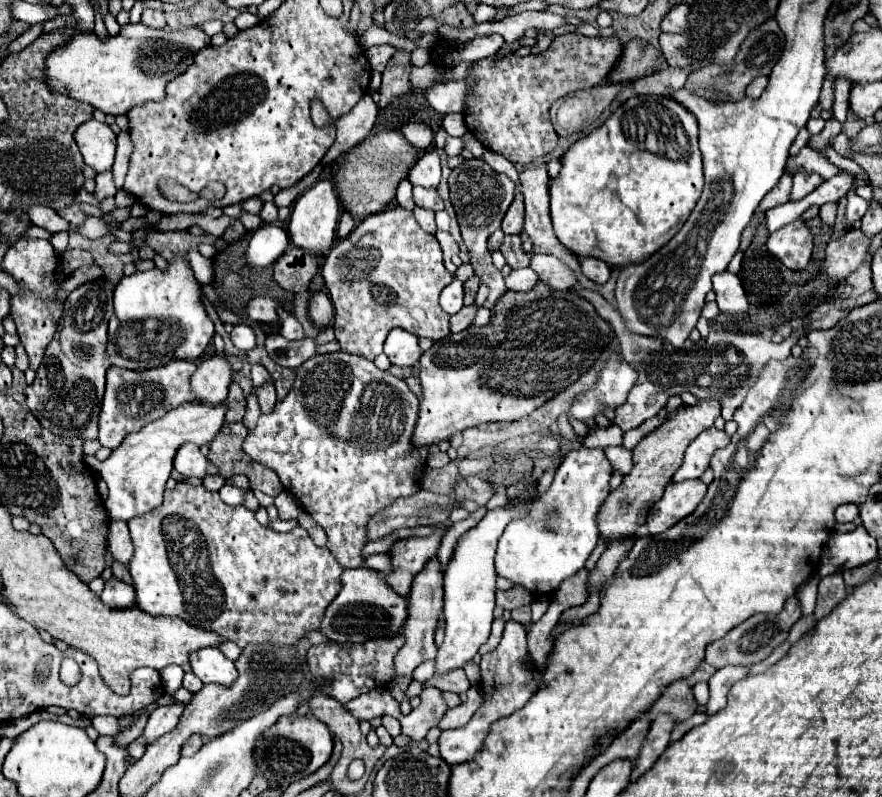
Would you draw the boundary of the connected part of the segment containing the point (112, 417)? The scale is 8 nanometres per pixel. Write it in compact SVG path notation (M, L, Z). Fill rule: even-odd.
M174 360L166 366L134 372L110 366L106 372L106 394L102 400L102 410L98 418L98 440L104 448L118 448L130 432L138 432L142 426L162 418L174 406L194 400L190 390L190 376L194 374L196 364L190 360Z

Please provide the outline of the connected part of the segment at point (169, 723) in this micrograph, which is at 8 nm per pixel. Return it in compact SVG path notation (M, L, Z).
M174 702L170 706L158 706L150 714L148 724L144 728L144 734L142 734L148 740L148 744L154 742L156 738L160 738L162 734L174 730L176 724L178 724L178 720L180 720L180 716L182 716L184 708L186 708L186 704L182 704L182 702Z

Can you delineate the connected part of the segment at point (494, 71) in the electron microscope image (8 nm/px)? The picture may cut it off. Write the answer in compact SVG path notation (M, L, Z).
M568 32L554 38L550 48L540 56L528 54L518 58L510 54L498 64L492 64L494 56L484 58L470 72L470 76L476 78L476 86L468 86L466 126L484 148L502 154L510 162L530 164L556 148L558 134L550 122L550 106L570 92L602 84L620 52L622 42L614 36L586 38Z

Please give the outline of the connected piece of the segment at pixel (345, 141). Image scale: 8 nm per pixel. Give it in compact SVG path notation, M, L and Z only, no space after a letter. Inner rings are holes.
M364 94L364 98L336 122L338 138L322 158L322 164L332 164L340 154L348 152L352 146L362 142L370 134L376 114L378 114L378 106L374 104L370 94Z

